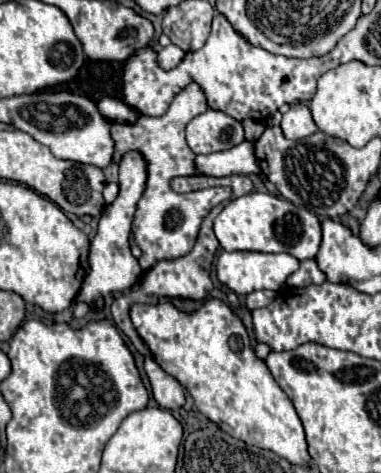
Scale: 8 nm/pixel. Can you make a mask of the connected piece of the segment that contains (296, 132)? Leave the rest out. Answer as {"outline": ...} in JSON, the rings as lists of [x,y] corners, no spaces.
{"outline":[[[292,104],[290,110],[282,116],[282,132],[288,140],[300,140],[314,134],[318,128],[312,120],[310,108],[306,104]]]}

